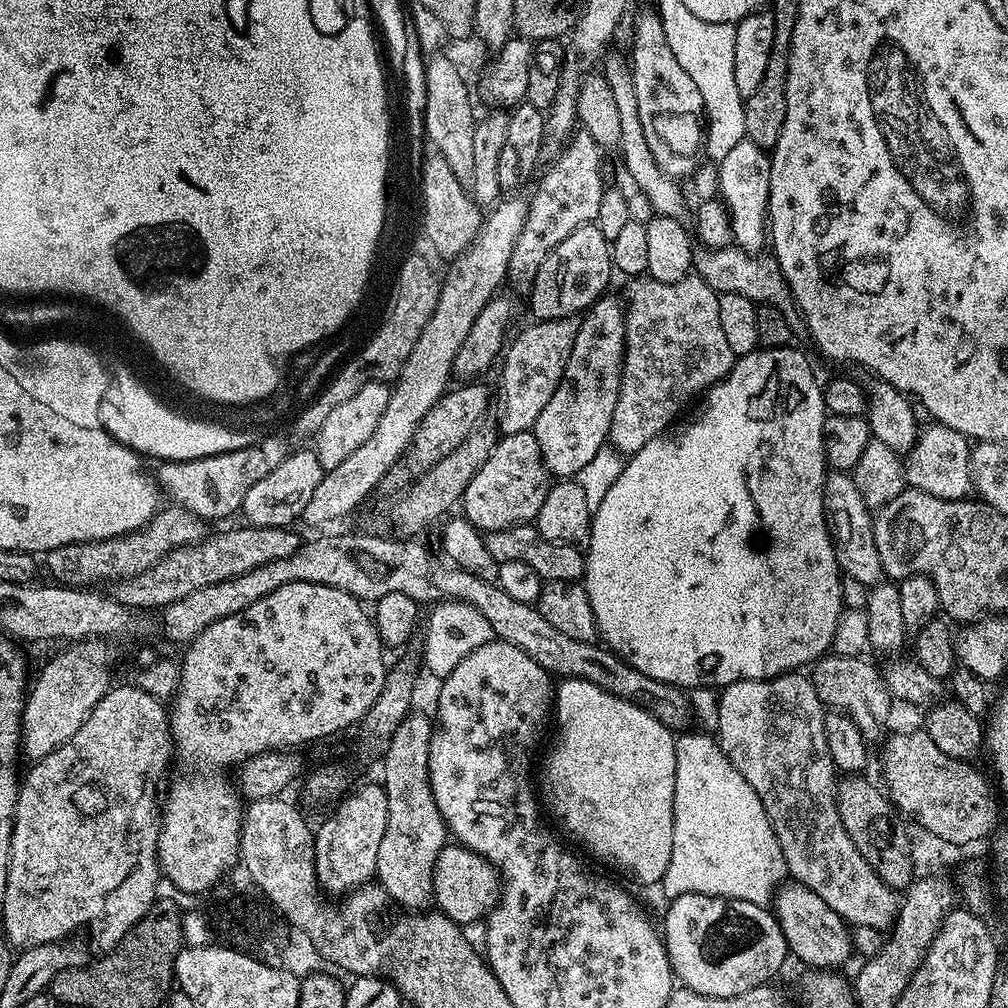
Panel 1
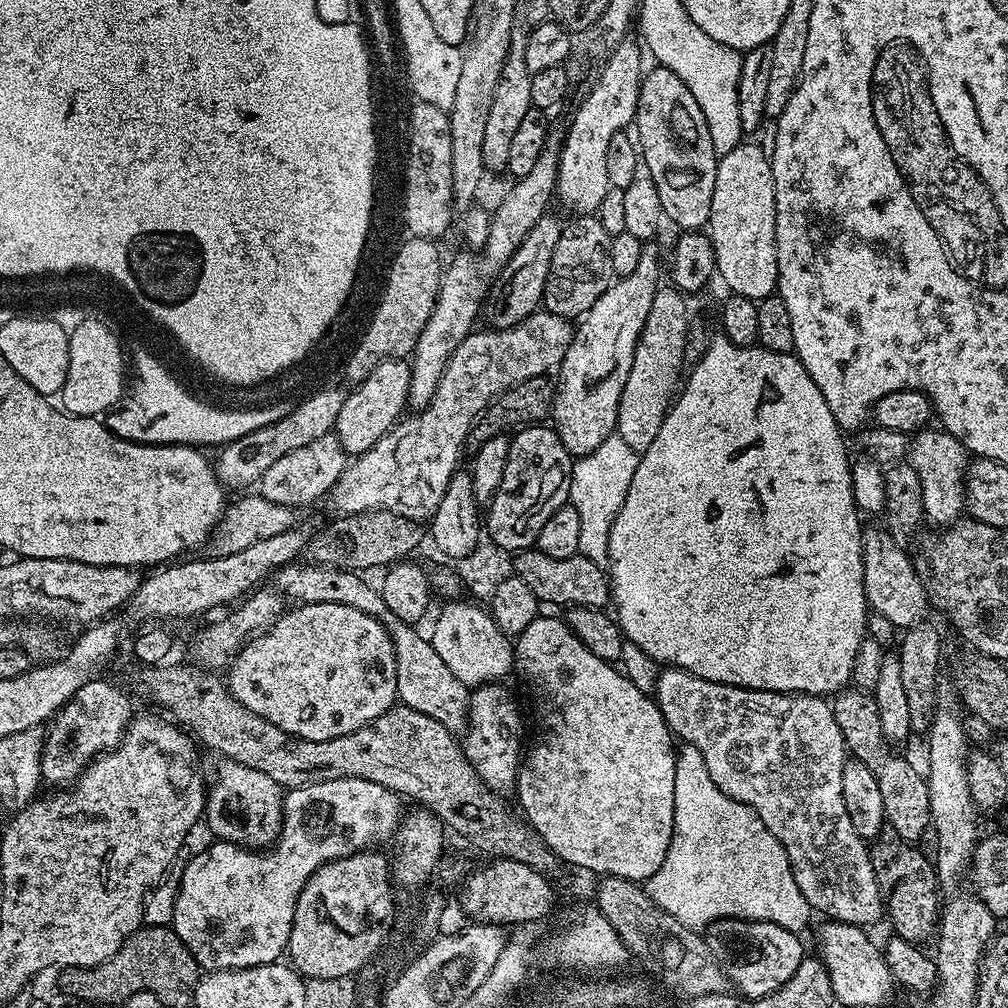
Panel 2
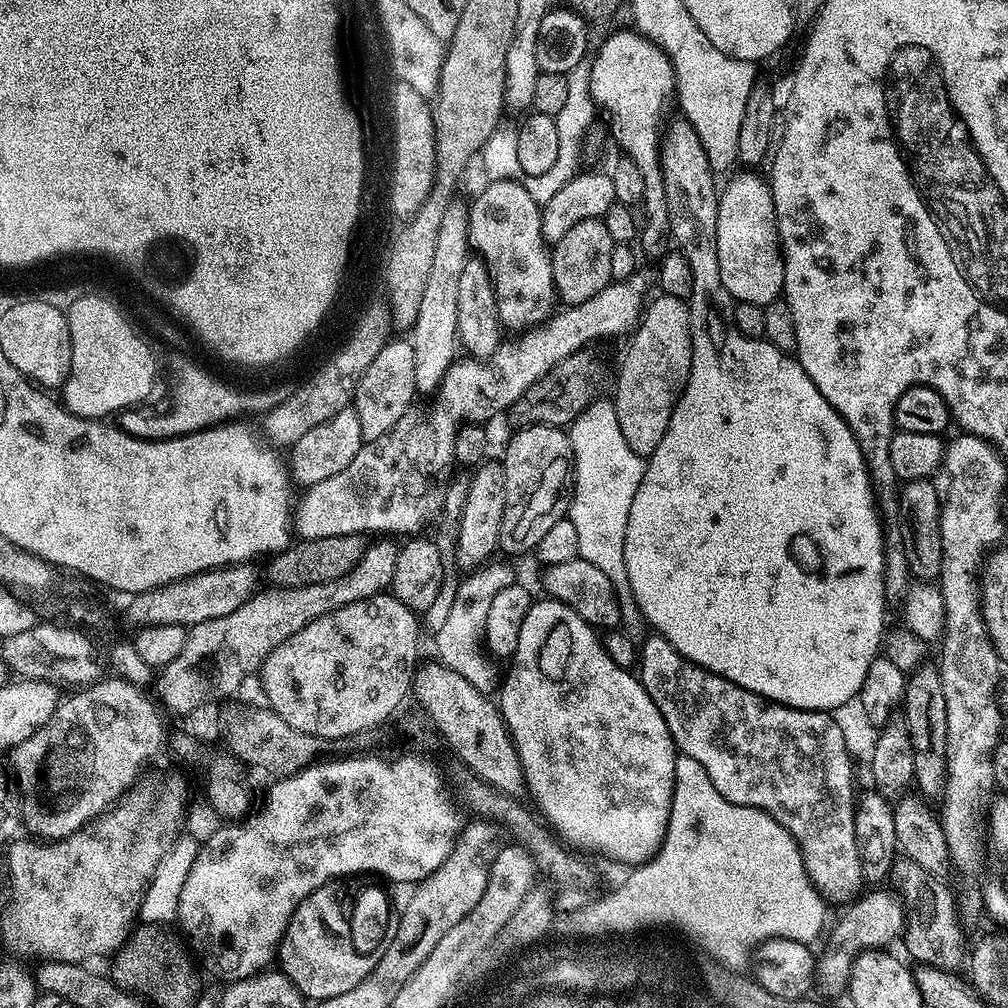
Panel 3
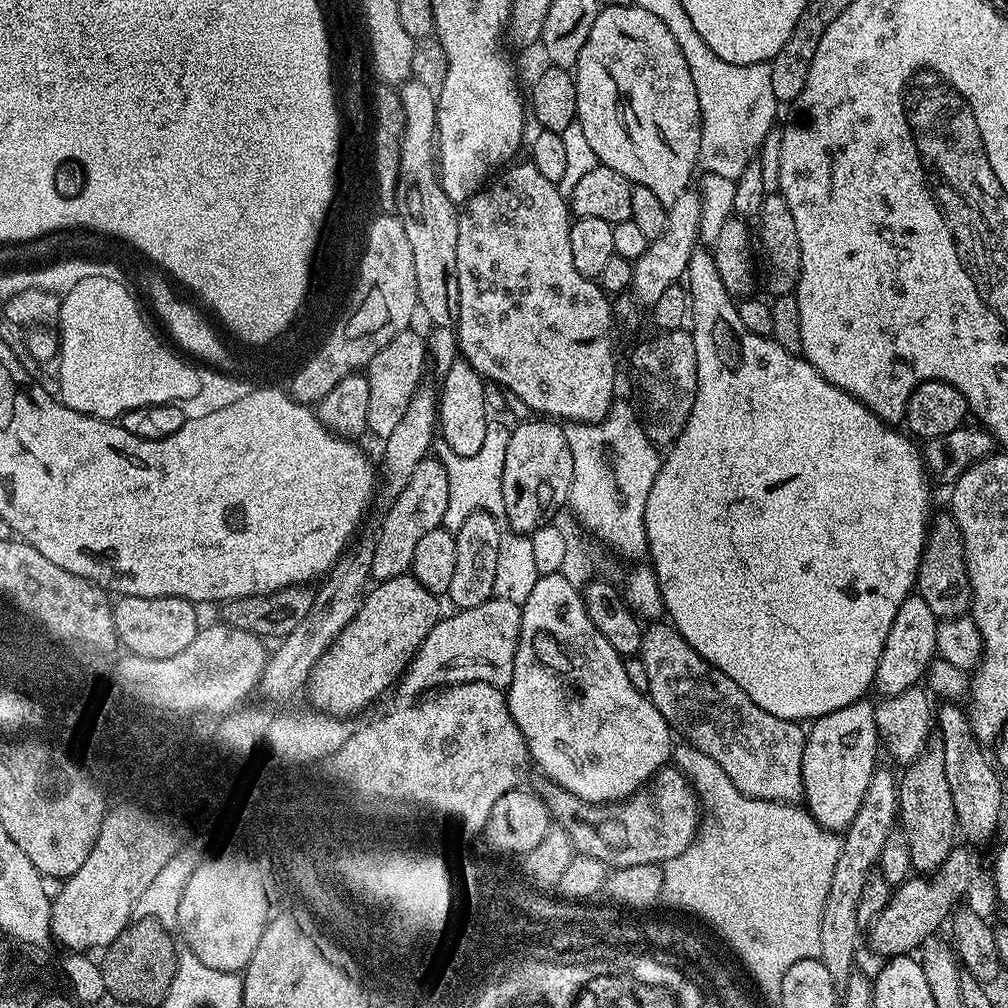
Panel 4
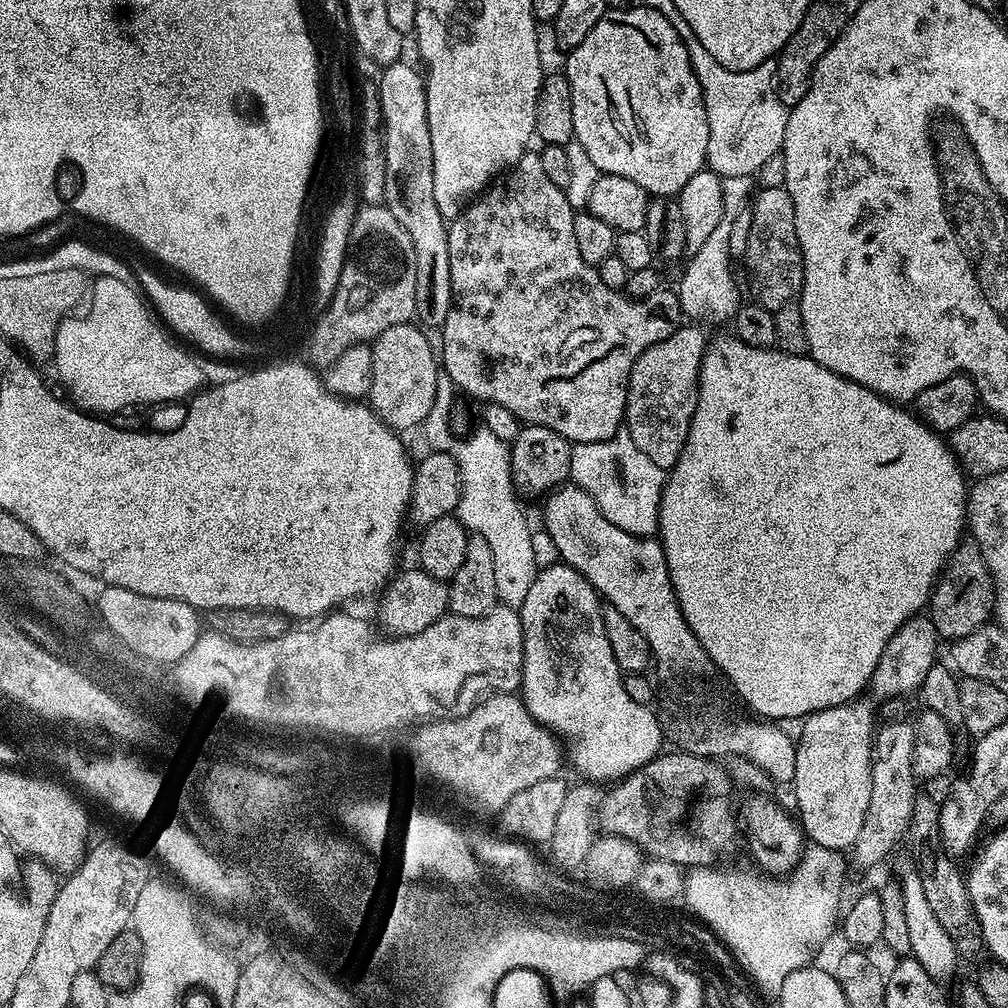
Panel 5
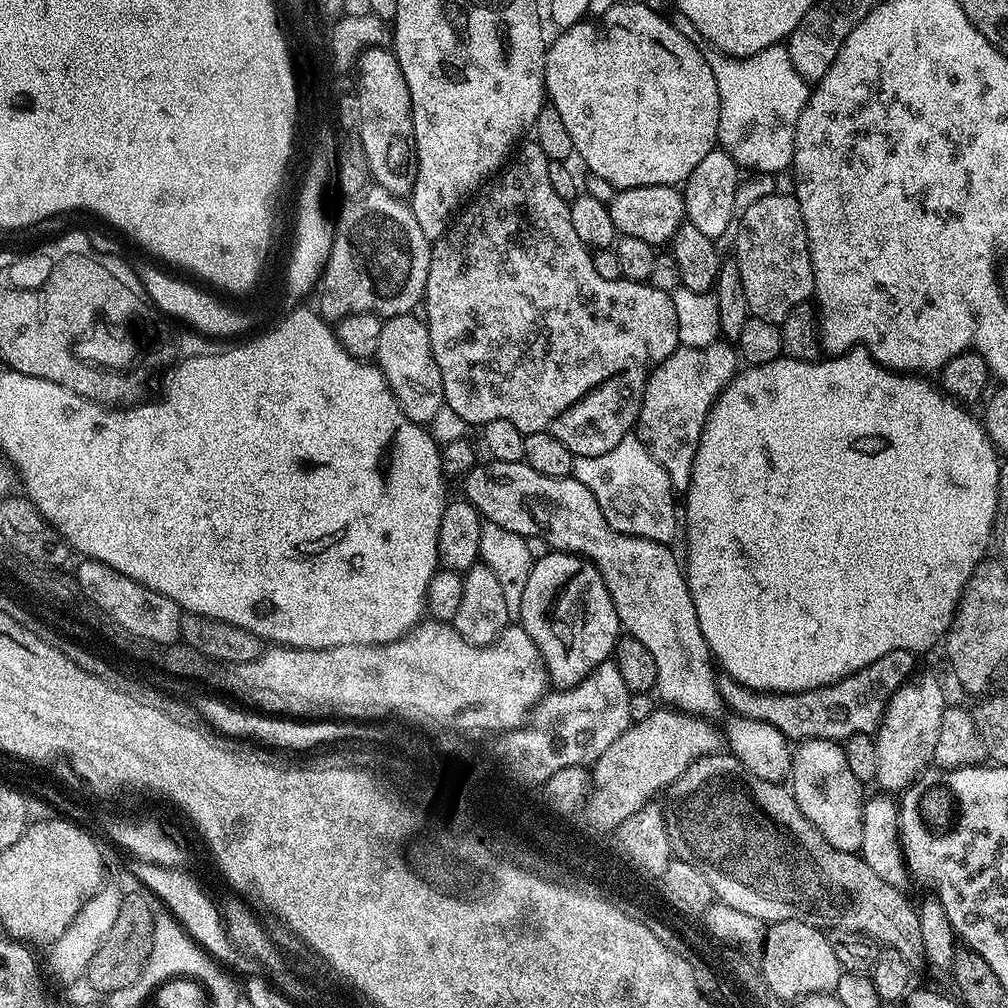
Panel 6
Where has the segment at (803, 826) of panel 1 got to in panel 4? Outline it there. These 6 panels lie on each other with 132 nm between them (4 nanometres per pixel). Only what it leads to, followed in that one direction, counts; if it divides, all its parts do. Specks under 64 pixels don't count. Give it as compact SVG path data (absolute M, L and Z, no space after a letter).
M649 623L643 629L643 633L638 655L646 666L646 695L662 714L662 718L666 718L669 726L674 725L675 731L679 735L681 732L684 735L681 737L698 750L702 750L702 754L710 754L710 758L714 758L714 762L718 762L718 766L726 770L726 775L734 782L734 786L738 786L742 794L755 800L799 801L804 795L802 754L806 739L805 729L795 720L783 720L762 710L762 706L755 704L746 694L746 690L738 686L738 682L722 674L722 670L718 670L712 664L707 664L676 633L671 623Z

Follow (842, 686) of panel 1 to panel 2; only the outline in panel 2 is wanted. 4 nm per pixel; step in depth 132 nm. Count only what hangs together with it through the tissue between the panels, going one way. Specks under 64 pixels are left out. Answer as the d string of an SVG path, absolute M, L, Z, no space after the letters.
M864 690L848 691L841 691L832 704L834 718L844 732L845 745L850 749L851 755L861 760L878 781L878 790L882 790L882 806L887 827L897 832L903 840L920 842L924 831L929 831L932 823L928 781L922 775L921 769L919 772L912 768L910 761L892 753L895 751L889 747L882 734L882 718L878 716L875 699Z

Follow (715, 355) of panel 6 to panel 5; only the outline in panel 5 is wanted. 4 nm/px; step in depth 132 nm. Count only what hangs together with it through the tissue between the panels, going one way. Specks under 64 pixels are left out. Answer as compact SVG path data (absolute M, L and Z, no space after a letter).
M681 326L670 338L662 338L654 346L650 346L638 357L628 376L628 397L624 407L624 424L638 450L654 462L654 466L671 470L676 465L680 452L690 430L690 422L694 418L694 410L698 406L698 390L700 389L700 364L704 361L706 351L705 329L700 326Z

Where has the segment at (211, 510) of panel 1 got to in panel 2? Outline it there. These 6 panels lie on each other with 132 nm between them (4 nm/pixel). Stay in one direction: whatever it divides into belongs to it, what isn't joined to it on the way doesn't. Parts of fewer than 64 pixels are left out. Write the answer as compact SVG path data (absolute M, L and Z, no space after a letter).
M325 386L312 396L307 396L294 410L284 412L281 421L272 425L262 426L245 437L223 445L219 449L220 457L215 457L216 475L229 489L244 488L247 484L255 485L282 454L290 454L290 450L299 450L301 446L329 435L335 429L338 410L342 410L342 402L346 395L345 389Z

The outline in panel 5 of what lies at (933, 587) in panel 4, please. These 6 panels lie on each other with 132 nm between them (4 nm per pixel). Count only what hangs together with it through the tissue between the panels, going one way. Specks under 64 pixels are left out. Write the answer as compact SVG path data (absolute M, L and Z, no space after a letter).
M961 539L932 590L930 619L936 628L937 637L944 639L945 636L948 642L955 642L963 636L974 634L993 619L995 606L996 587L992 572L986 566L986 558L982 558L982 550L975 540Z

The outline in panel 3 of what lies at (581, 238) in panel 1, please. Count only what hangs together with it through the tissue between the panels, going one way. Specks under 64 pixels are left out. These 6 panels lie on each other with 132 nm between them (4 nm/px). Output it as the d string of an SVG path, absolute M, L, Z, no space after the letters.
M603 219L577 222L570 226L560 240L555 241L552 253L552 273L556 283L556 292L565 305L581 304L594 294L598 294L608 284L613 283L610 274L610 253L613 252L615 242L606 231Z

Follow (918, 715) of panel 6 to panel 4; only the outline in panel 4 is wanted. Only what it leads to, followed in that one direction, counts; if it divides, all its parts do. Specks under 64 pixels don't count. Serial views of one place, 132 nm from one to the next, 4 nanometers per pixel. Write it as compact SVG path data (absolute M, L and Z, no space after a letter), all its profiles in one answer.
M883 770L873 772L870 786L862 798L862 806L840 841L838 863L834 865L834 878L830 878L830 894L826 894L826 906L822 910L822 950L819 959L826 966L831 981L838 990L846 988L854 973L852 964L856 956L856 943L859 942L862 932L862 925L857 922L858 898L862 895L862 886L880 863L882 846L886 846L886 838L897 827L899 810L900 790L897 777L892 777Z

